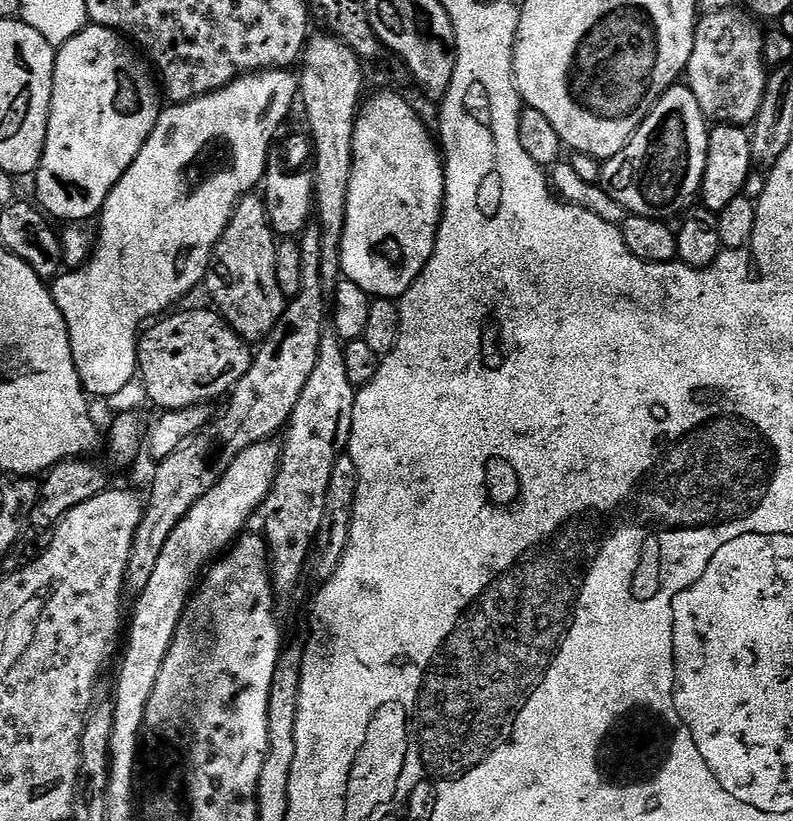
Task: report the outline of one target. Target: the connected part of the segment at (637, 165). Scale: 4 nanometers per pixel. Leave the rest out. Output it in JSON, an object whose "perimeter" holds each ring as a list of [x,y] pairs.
{"perimeter":[[[687,86],[666,90],[666,94],[662,94],[659,102],[648,111],[648,117],[638,126],[628,145],[618,154],[603,161],[599,186],[624,208],[625,213],[667,221],[668,216],[675,212],[683,213],[689,207],[688,199],[699,193],[706,170],[709,131],[710,124],[704,111],[698,106],[698,98],[694,98]]]}

